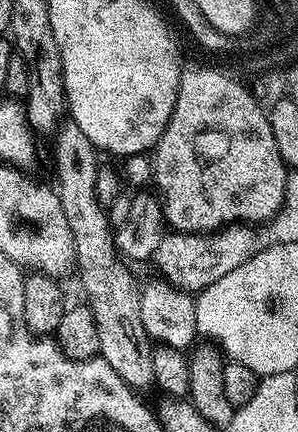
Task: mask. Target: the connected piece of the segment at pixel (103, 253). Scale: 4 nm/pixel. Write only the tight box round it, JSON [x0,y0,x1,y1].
[53,118,154,390]

